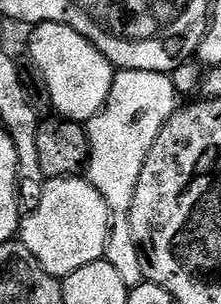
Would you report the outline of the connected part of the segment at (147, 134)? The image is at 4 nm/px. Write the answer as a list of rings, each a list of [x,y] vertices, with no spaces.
[[[119,70],[113,80],[113,88],[97,116],[86,123],[91,161],[85,171],[93,188],[101,192],[105,204],[113,215],[111,239],[107,242],[105,261],[113,264],[125,280],[128,288],[144,282],[141,272],[141,256],[131,231],[131,205],[133,192],[137,192],[137,180],[141,180],[141,168],[161,132],[161,128],[175,115],[175,82],[171,74]]]

